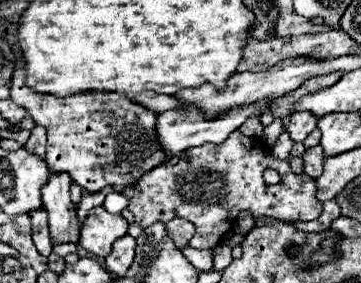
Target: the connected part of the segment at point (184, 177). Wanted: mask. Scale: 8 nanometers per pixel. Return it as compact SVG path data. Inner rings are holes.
M235 130L221 144L203 144L187 150L183 156L171 158L149 170L135 186L125 188L123 196L129 200L129 210L141 228L151 226L157 220L169 222L173 218L185 218L195 226L191 248L207 250L215 246L241 210L249 210L255 218L271 216L283 222L289 220L317 220L323 204L317 200L315 180L307 174L297 176L291 172L285 160L275 160L267 144L259 138L249 138ZM275 168L281 172L281 182L267 186L263 182L263 170Z

